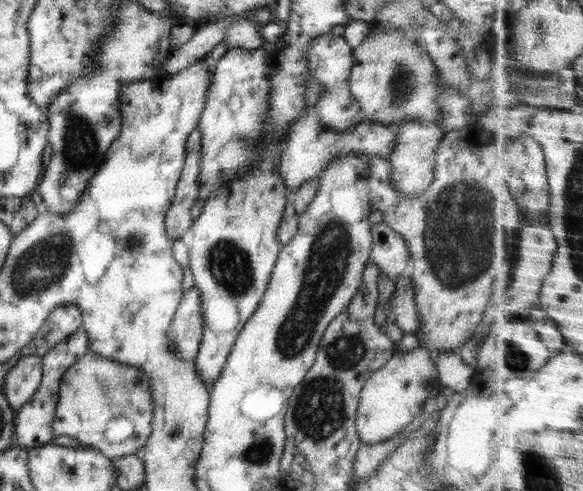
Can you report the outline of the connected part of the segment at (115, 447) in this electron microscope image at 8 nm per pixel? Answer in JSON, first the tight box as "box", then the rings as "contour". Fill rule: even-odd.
{"box":[52,352,153,459],"contour":[[[88,352],[65,371],[60,383],[55,420],[52,424],[54,437],[69,436],[109,459],[133,455],[142,449],[152,432],[153,420],[152,391],[143,371],[113,363]],[[117,417],[127,417],[133,427],[133,433],[121,443],[111,443],[107,441],[105,431],[109,421],[115,421]]]}

